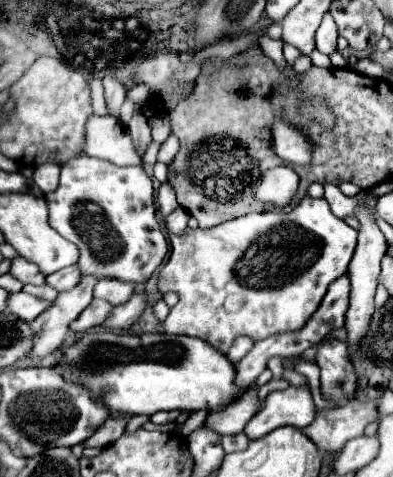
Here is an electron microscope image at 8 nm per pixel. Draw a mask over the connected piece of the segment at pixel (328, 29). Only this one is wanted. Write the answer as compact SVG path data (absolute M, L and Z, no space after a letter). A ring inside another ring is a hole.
M325 14L321 26L319 26L317 34L315 34L317 50L331 56L331 54L337 50L337 36L339 36L339 34L337 34L337 24L335 24L335 20L333 20L329 14Z

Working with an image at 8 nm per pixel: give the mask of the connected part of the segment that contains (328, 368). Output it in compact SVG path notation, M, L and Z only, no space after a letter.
M337 338L323 340L317 346L315 362L321 368L323 394L341 406L345 402L345 398L349 394L353 394L357 388L357 376L353 372L353 364L349 360L347 344Z

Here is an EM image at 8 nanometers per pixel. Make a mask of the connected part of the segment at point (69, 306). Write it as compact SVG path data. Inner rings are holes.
M83 276L73 290L61 292L55 302L47 308L47 312L41 312L41 316L31 322L31 328L41 332L35 332L35 344L29 350L27 358L45 358L57 348L61 348L69 332L69 322L75 320L81 310L93 300L95 284L95 276Z

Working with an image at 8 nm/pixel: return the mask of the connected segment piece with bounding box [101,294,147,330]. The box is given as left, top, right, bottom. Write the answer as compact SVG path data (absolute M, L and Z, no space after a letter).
M133 294L129 302L125 302L121 306L115 306L113 312L107 316L107 320L101 326L109 328L109 330L115 330L115 328L127 330L139 320L145 306L147 306L147 296L145 294Z

